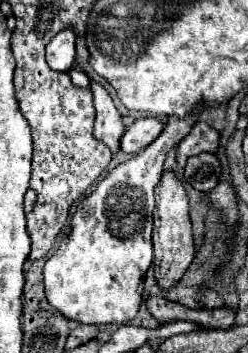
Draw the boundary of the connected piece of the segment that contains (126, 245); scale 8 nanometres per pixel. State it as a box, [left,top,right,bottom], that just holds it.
[43,110,201,324]

